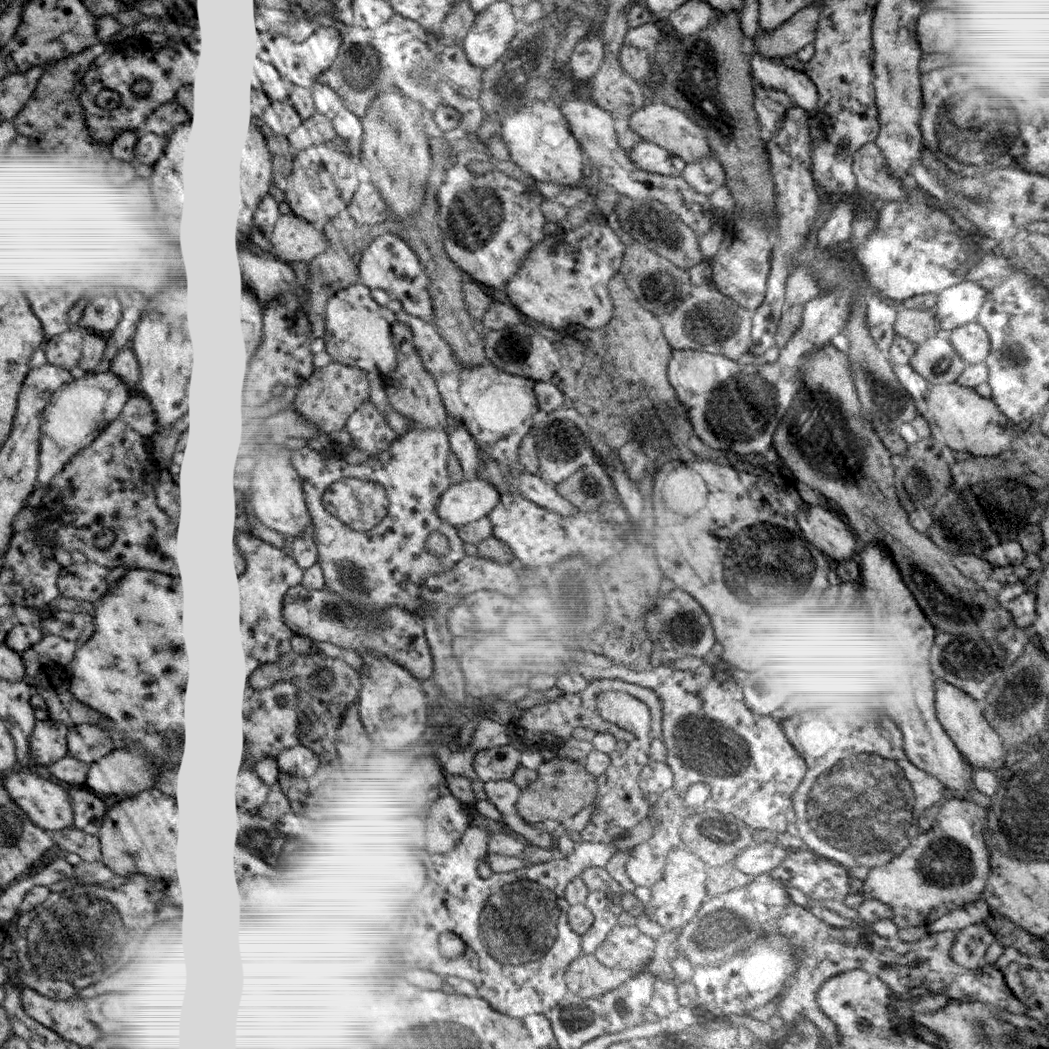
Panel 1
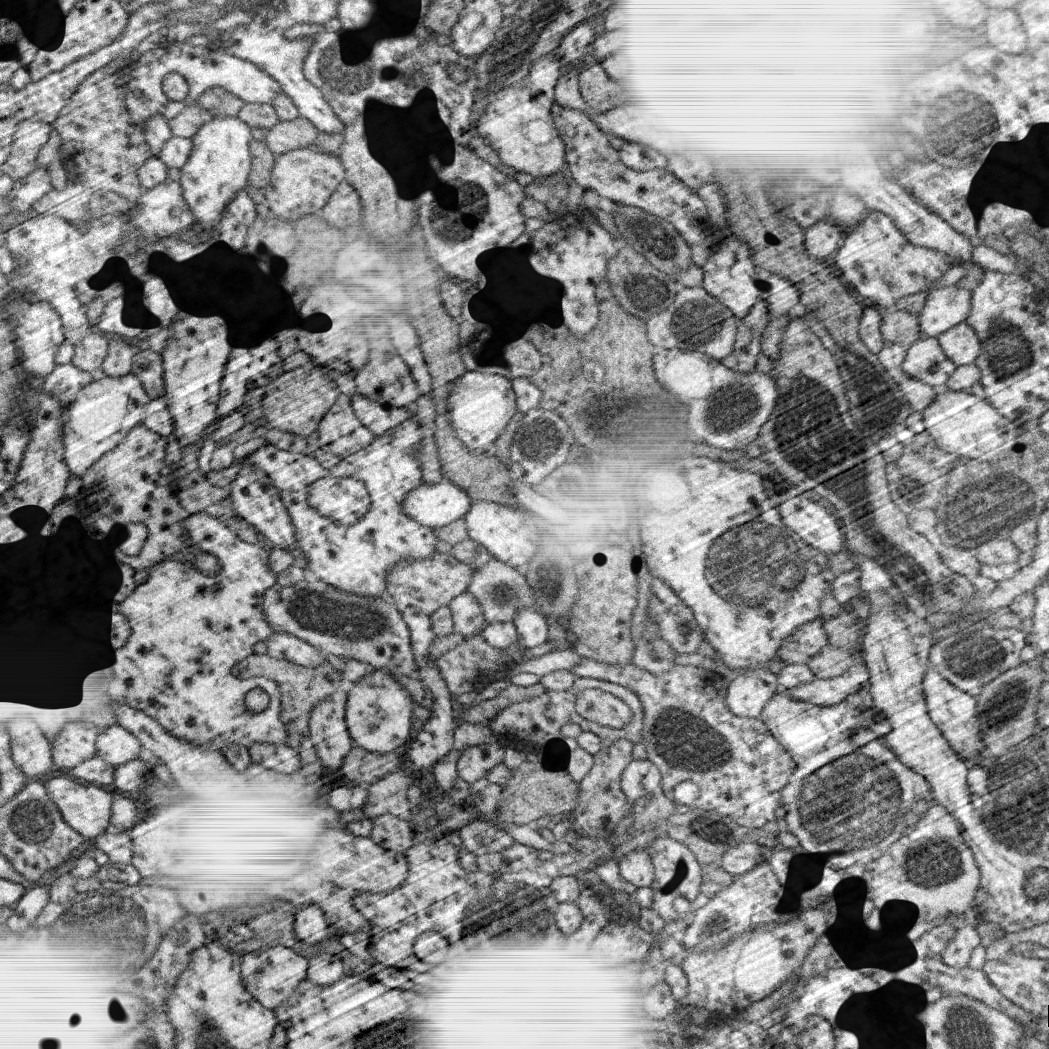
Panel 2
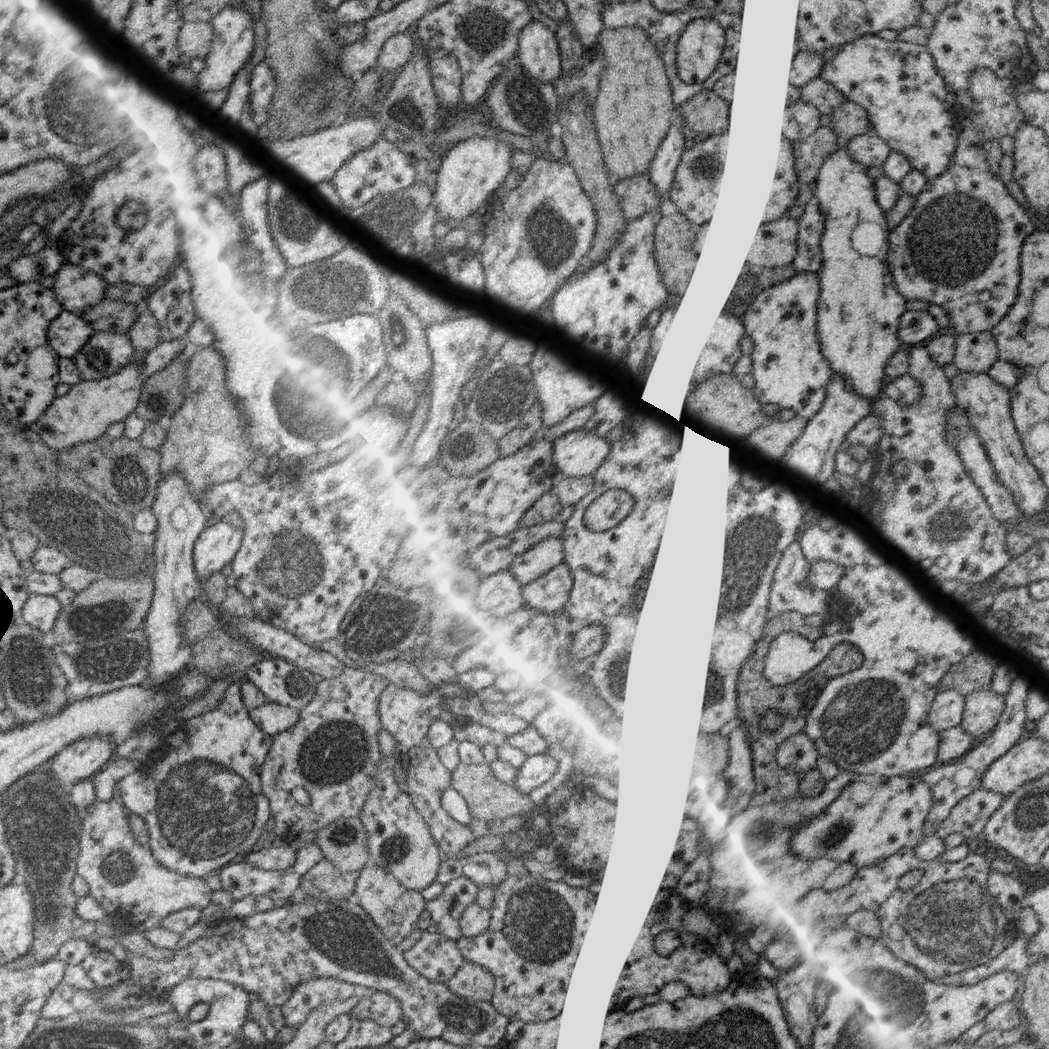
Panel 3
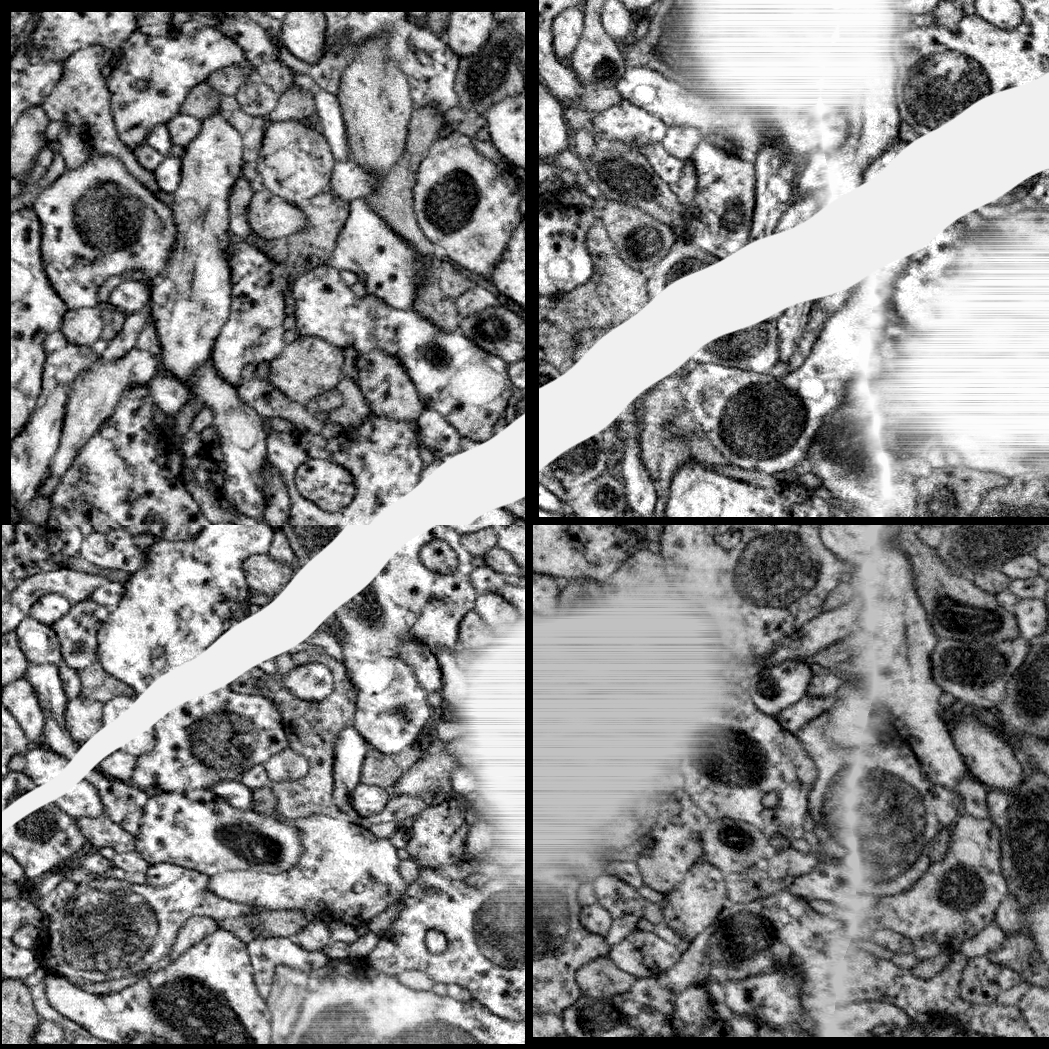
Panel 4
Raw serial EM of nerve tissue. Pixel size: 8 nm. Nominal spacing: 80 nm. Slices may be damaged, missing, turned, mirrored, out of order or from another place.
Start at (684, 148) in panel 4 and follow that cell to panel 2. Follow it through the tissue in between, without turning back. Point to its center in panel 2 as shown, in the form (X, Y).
(691, 168)

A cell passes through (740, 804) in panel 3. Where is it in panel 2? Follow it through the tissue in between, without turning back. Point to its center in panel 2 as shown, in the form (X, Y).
(325, 729)

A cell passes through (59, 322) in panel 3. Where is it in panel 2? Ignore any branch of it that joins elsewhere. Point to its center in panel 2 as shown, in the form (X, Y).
(960, 347)

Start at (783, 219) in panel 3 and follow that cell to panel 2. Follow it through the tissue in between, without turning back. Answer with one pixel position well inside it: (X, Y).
(271, 240)

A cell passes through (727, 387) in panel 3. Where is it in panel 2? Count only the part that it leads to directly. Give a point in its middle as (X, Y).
(295, 403)

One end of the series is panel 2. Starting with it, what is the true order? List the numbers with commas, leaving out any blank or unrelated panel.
2, 1, 4, 3

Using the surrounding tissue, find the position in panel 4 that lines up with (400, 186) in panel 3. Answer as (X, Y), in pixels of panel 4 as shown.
(603, 140)

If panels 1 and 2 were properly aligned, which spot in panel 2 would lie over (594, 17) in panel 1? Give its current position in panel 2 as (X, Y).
(577, 16)

